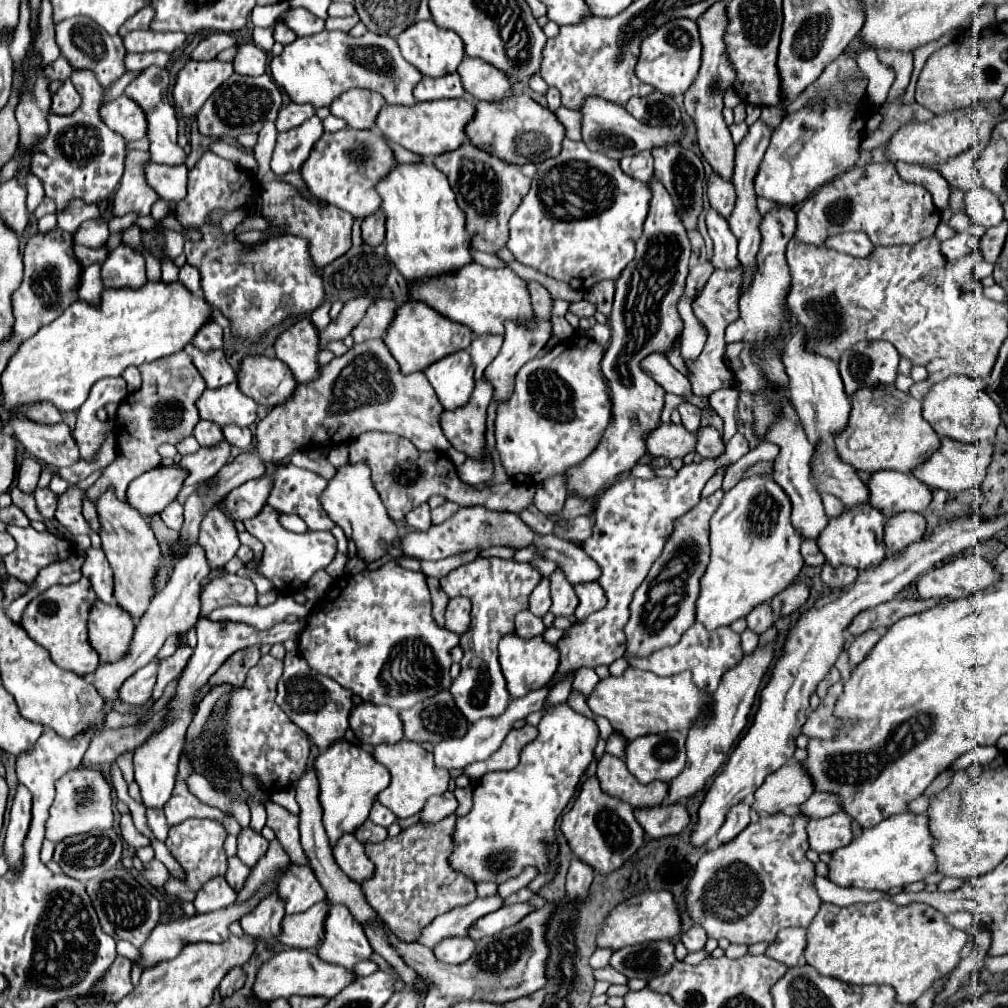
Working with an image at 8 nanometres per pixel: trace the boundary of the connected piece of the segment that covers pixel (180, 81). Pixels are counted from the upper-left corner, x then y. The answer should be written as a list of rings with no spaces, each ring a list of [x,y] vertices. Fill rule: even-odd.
[[[187,61],[173,87],[175,107],[183,111],[183,117],[195,115],[211,93],[231,77],[231,73],[235,73],[233,61]]]

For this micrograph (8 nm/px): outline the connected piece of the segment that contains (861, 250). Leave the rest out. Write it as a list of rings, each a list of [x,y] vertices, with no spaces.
[[[841,233],[837,237],[827,237],[825,247],[853,257],[867,257],[873,249],[873,243],[867,239],[865,233]]]

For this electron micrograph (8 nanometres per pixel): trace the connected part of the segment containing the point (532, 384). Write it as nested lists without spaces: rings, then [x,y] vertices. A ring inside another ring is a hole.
[[[577,335],[559,345],[559,351],[535,357],[515,375],[515,391],[507,403],[501,403],[495,419],[495,439],[501,465],[507,475],[521,485],[541,485],[545,479],[565,473],[583,461],[599,443],[609,417],[611,397],[607,381],[599,369],[603,347],[589,337]]]

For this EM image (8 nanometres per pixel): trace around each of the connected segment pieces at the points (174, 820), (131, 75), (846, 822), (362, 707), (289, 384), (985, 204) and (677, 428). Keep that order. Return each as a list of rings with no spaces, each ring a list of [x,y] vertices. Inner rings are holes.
[[[183,757],[181,763],[179,763],[179,773],[177,773],[177,783],[175,783],[175,789],[173,789],[173,795],[171,799],[165,803],[165,817],[167,817],[167,825],[173,827],[189,817],[207,817],[207,819],[215,819],[219,821],[221,825],[225,825],[227,833],[229,835],[239,835],[241,833],[241,827],[239,823],[235,821],[235,817],[229,817],[227,813],[219,811],[217,807],[209,807],[209,805],[203,805],[197,797],[193,797],[189,791],[187,791],[187,785],[185,785],[185,779],[193,773],[193,767],[189,763],[191,757]]]
[[[127,71],[107,93],[105,93],[105,101],[111,101],[111,99],[117,99],[119,95],[123,95],[123,91],[125,91],[125,87],[135,79],[139,75],[139,71]]]
[[[835,813],[809,823],[809,845],[817,853],[833,853],[851,843],[851,819],[847,813]]]
[[[363,701],[353,707],[349,727],[359,741],[371,747],[381,743],[397,743],[403,739],[403,723],[399,719],[399,713],[387,705],[375,705],[371,701]],[[361,725],[369,725],[373,733],[363,735]]]
[[[269,355],[243,357],[237,371],[237,383],[247,397],[265,407],[285,403],[297,385],[291,369],[277,357]]]
[[[983,187],[971,189],[965,195],[965,211],[967,211],[971,223],[977,223],[985,229],[995,227],[1003,221],[1003,205],[1001,205],[999,197],[995,197],[995,193],[991,193],[989,189],[983,189]]]
[[[659,425],[647,437],[647,451],[653,457],[683,459],[687,453],[695,453],[695,433],[683,429],[683,425]]]

